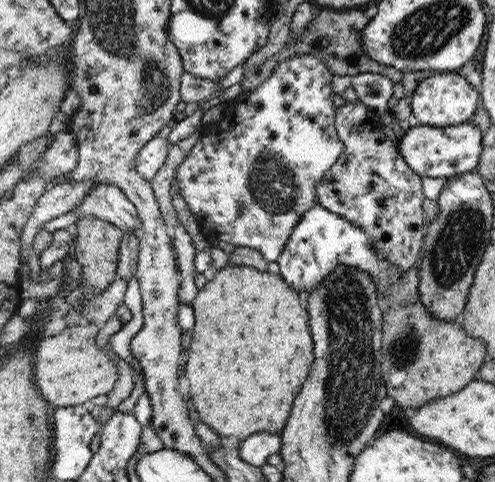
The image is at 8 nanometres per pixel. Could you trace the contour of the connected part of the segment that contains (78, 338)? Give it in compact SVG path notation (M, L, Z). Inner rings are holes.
M95 323L69 324L60 334L44 339L38 347L37 384L52 401L55 408L79 405L89 406L89 401L115 391L121 378L118 364L106 354L99 343L101 327Z

